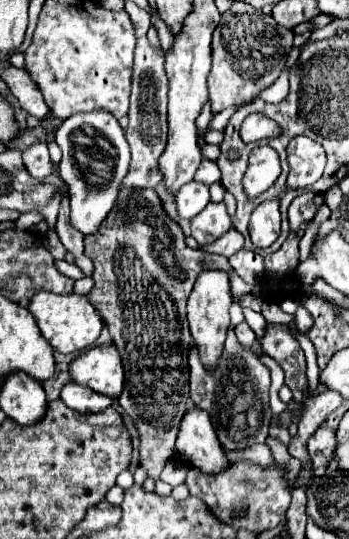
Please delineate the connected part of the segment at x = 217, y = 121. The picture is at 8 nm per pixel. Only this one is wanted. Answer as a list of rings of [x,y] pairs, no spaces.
[[[242,105],[232,106],[230,109],[224,109],[222,113],[218,113],[212,121],[210,121],[210,127],[206,129],[206,131],[212,131],[212,129],[216,129],[216,131],[222,131],[224,127],[226,127],[226,123],[228,123],[228,119],[232,117],[232,113],[239,109]]]

